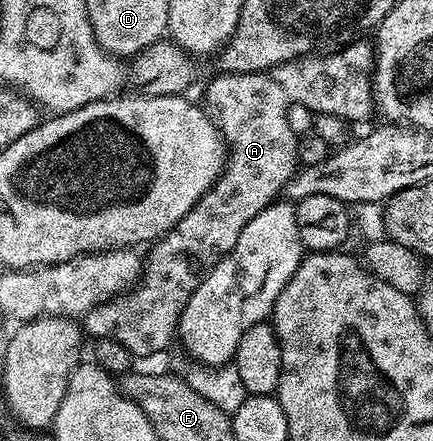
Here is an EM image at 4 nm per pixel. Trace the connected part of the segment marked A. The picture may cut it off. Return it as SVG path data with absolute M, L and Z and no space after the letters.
M358 38L351 44L345 45L343 48L336 49L332 52L324 54L314 54L312 56L300 56L298 60L292 60L286 64L280 64L274 68L268 68L262 72L252 72L251 74L239 74L238 72L226 72L224 74L217 74L217 77L209 84L209 89L205 92L205 100L203 99L204 107L207 109L207 115L213 124L217 127L221 137L224 138L227 145L227 159L225 162L225 169L221 172L221 177L216 180L212 186L207 190L207 194L203 194L203 198L199 198L199 202L195 202L195 206L183 217L178 224L174 226L169 232L166 232L160 240L156 241L148 249L147 255L143 260L143 271L140 280L136 285L128 291L120 293L113 297L112 300L106 300L94 306L92 312L88 312L83 318L83 332L86 337L93 336L94 341L111 339L128 350L132 357L140 358L140 356L153 356L156 352L161 352L169 343L174 343L177 336L177 324L181 321L183 310L187 306L187 302L191 298L191 294L195 294L195 290L201 285L202 277L197 276L197 264L205 264L204 266L212 266L224 258L229 251L235 246L235 242L239 242L239 234L243 234L243 226L247 226L247 222L251 222L253 218L265 207L271 204L277 197L284 193L287 182L291 182L291 178L299 171L299 161L297 159L297 141L298 137L291 130L291 126L287 126L287 110L293 104L302 104L307 106L312 113L322 112L327 115L337 115L346 122L353 122L353 120L365 120L369 116L369 111L374 111L375 101L373 98L373 69L375 67L375 48L372 43L368 44L368 39Z

